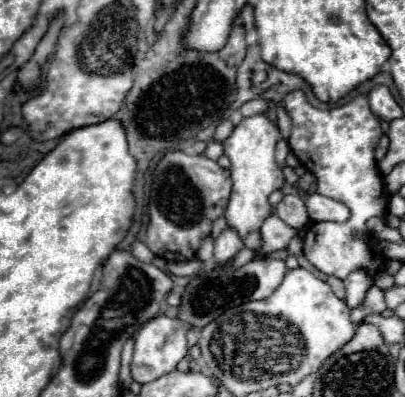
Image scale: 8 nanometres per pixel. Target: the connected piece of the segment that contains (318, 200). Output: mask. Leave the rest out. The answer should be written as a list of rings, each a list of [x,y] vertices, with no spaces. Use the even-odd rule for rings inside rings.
[[[310,194],[306,198],[306,208],[308,208],[308,218],[314,222],[322,222],[322,220],[330,220],[330,222],[344,222],[350,218],[350,210],[346,208],[346,204],[326,198],[322,194]]]

